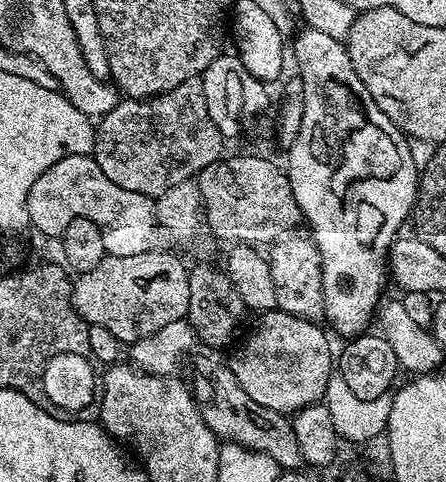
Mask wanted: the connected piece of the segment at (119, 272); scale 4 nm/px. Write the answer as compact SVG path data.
M148 251L137 255L105 255L89 271L78 274L69 289L69 300L75 314L87 325L105 327L121 343L148 337L174 321L184 320L189 311L189 269L171 253Z

